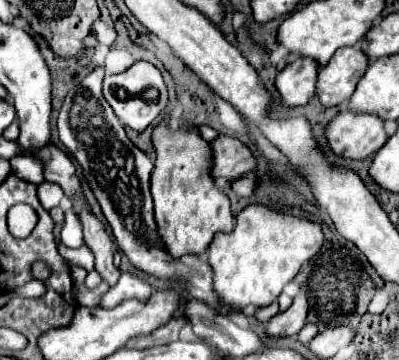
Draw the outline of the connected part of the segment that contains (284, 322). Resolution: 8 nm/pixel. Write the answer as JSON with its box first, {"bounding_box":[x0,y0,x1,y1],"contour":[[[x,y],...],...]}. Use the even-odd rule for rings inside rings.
{"bounding_box":[266,288,308,340],"contour":[[[302,288],[298,292],[298,296],[294,298],[292,306],[268,322],[268,326],[266,326],[268,338],[276,340],[280,336],[298,334],[302,330],[302,326],[306,324],[306,314],[308,314],[308,300],[306,300],[306,288]]]}

